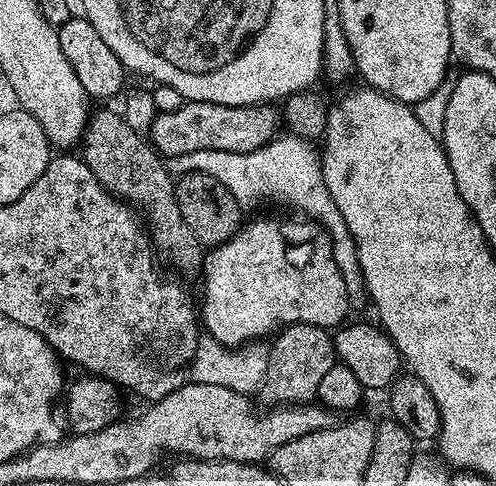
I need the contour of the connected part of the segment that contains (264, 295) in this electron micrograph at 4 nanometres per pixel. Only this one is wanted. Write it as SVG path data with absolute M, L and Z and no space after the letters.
M292 216L296 218L256 218L253 222L245 221L230 240L226 240L220 246L213 246L207 251L206 257L202 262L202 275L204 274L204 310L202 306L202 326L206 329L207 337L213 338L218 344L223 346L243 346L246 342L259 339L260 334L267 326L276 326L275 328L283 328L292 326L295 322L305 322L306 324L314 324L315 326L323 326L325 328L336 328L345 321L344 318L348 314L348 303L350 297L347 292L346 280L344 279L344 271L341 263L338 261L335 252L332 250L332 244L328 234L324 231L323 226L319 222L305 220L300 216Z

